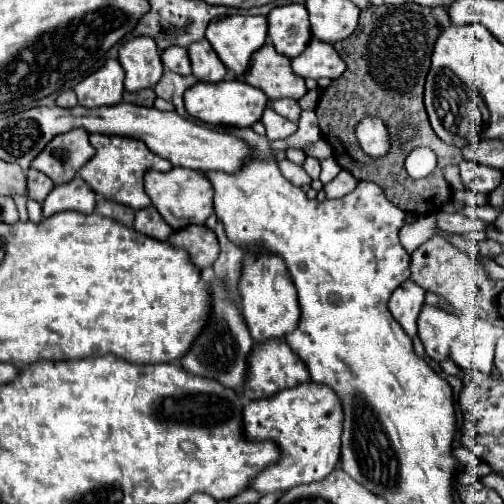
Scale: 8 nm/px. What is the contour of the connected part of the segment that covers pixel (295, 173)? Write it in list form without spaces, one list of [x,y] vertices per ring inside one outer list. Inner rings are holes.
[[[282,159],[282,161],[280,161],[280,171],[282,171],[282,175],[284,175],[288,181],[292,181],[292,183],[298,185],[298,187],[312,181],[312,179],[308,177],[308,173],[306,173],[300,165],[296,165],[296,163],[288,161],[288,159]]]

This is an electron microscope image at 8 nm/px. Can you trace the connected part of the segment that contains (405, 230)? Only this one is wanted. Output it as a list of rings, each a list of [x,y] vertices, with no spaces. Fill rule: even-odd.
[[[428,215],[428,217],[418,217],[416,223],[412,225],[404,225],[400,229],[400,241],[404,245],[404,249],[408,253],[414,253],[422,243],[426,243],[430,237],[434,237],[438,233],[438,225],[436,225],[436,215]]]

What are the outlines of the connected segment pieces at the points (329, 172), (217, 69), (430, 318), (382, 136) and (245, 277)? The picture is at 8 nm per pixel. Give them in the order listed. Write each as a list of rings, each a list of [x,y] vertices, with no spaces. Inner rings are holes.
[[[324,159],[322,161],[322,173],[320,173],[319,179],[324,185],[330,183],[338,173],[340,173],[340,169],[338,169],[338,163],[334,159]]]
[[[202,39],[196,41],[188,47],[188,55],[190,55],[190,63],[192,63],[192,75],[198,81],[210,81],[210,83],[218,83],[222,79],[226,79],[228,69],[224,67],[224,63],[218,59],[216,51],[212,49],[212,45]]]
[[[424,305],[418,317],[418,337],[426,349],[426,355],[436,363],[448,359],[450,341],[460,333],[460,319],[446,311],[424,311],[438,309]]]
[[[366,117],[364,121],[360,121],[360,125],[356,129],[356,137],[360,139],[360,145],[364,147],[364,151],[372,157],[384,155],[390,147],[388,129],[376,117]]]
[[[248,253],[244,259],[244,273],[238,283],[238,291],[242,297],[242,315],[250,329],[250,335],[256,343],[268,339],[284,339],[286,333],[292,333],[296,323],[300,321],[300,307],[296,303],[296,289],[292,287],[292,279],[288,279],[288,271],[284,261],[270,253]]]

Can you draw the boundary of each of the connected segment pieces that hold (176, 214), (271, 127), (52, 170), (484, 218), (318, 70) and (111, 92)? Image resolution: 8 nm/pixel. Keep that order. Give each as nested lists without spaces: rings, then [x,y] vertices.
[[[174,167],[168,173],[158,173],[158,171],[148,171],[144,177],[144,187],[146,193],[160,213],[160,217],[174,229],[188,227],[188,225],[204,225],[206,219],[214,213],[212,197],[214,197],[214,187],[212,183],[198,171],[188,171]]]
[[[272,109],[264,111],[262,123],[266,127],[266,137],[268,139],[286,139],[286,137],[294,135],[296,129],[298,129],[298,123],[294,123],[294,121],[282,117],[282,115],[278,115]]]
[[[74,129],[52,139],[30,167],[46,173],[52,181],[70,181],[92,155],[94,147],[88,141],[88,133]]]
[[[484,205],[484,207],[474,207],[474,209],[468,207],[462,213],[468,215],[468,217],[472,217],[472,219],[476,219],[476,221],[482,221],[482,223],[494,223],[496,221],[496,215],[500,215],[500,211],[502,211],[502,207],[500,209],[494,209],[490,205]]]
[[[312,39],[304,53],[292,59],[292,69],[296,75],[304,79],[306,77],[336,79],[346,71],[346,65],[330,43],[320,43],[318,39]]]
[[[108,59],[108,63],[102,69],[88,75],[74,87],[78,103],[90,109],[120,103],[124,91],[122,81],[124,81],[124,69],[116,59]]]

